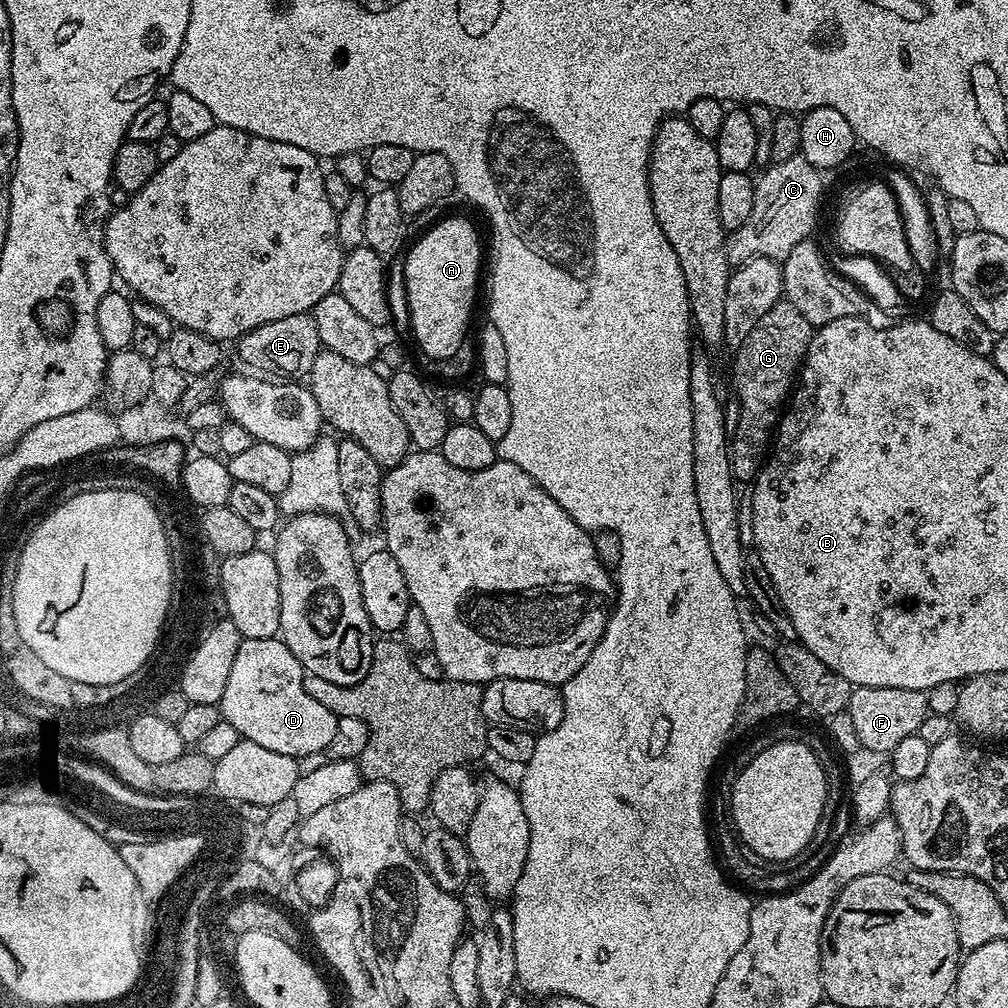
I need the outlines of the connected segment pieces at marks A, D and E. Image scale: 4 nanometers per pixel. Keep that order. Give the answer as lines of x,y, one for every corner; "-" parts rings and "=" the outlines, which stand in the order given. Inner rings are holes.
448,216
440,220
412,249
404,260
404,296
408,299
408,324
416,344
432,362
449,358
458,346
469,339
468,323
476,304
476,287
480,284
480,232
464,216
=
241,639
230,678
226,681
226,694
219,702
220,715
238,730
241,738
258,742
266,750
303,758
320,752
332,744
336,736
338,717
326,710
322,702
314,702
306,694
304,667
283,640
=
303,312
302,314
290,314
290,318
278,318
278,322
266,322
262,326
258,326
254,330
250,330
244,336
241,336
238,343
235,345
236,352
240,355
240,360
244,364
249,364
249,369
259,370
264,374
272,374
268,372
281,372
281,377
284,378
304,378
307,377
309,370
314,366
314,358
318,358
318,354
322,351
322,345
320,339
318,338
318,326
314,322
311,312

